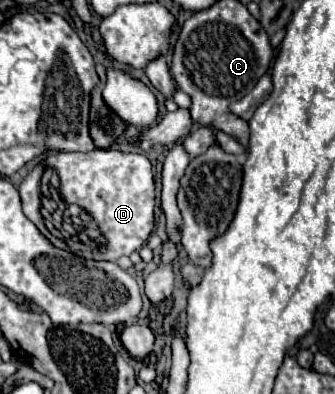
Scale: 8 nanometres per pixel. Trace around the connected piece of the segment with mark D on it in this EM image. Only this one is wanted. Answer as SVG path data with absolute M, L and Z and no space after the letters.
M95 148L91 152L53 152L23 178L19 194L25 216L39 228L39 232L57 248L75 252L81 258L115 262L117 258L139 250L155 228L155 180L151 162L143 154L125 154L113 148Z

